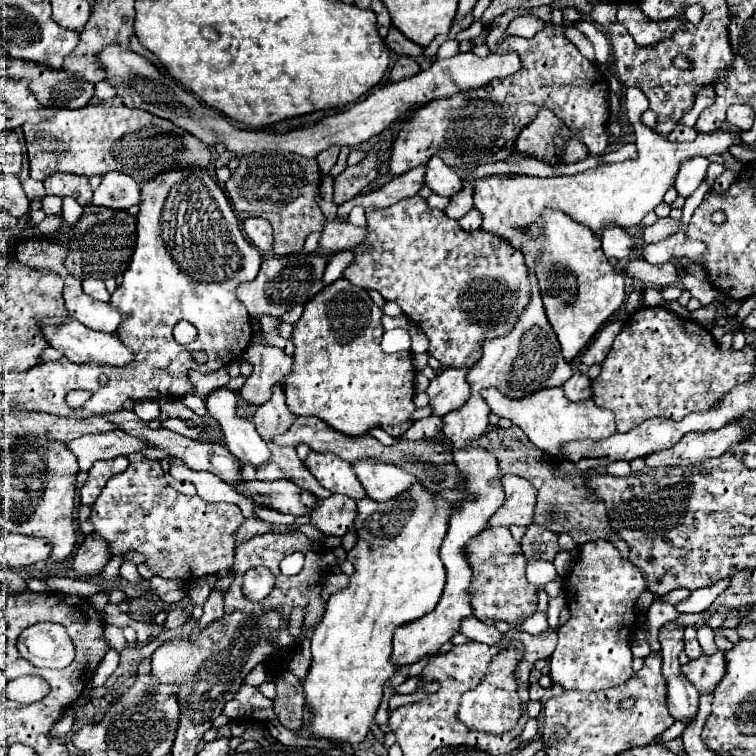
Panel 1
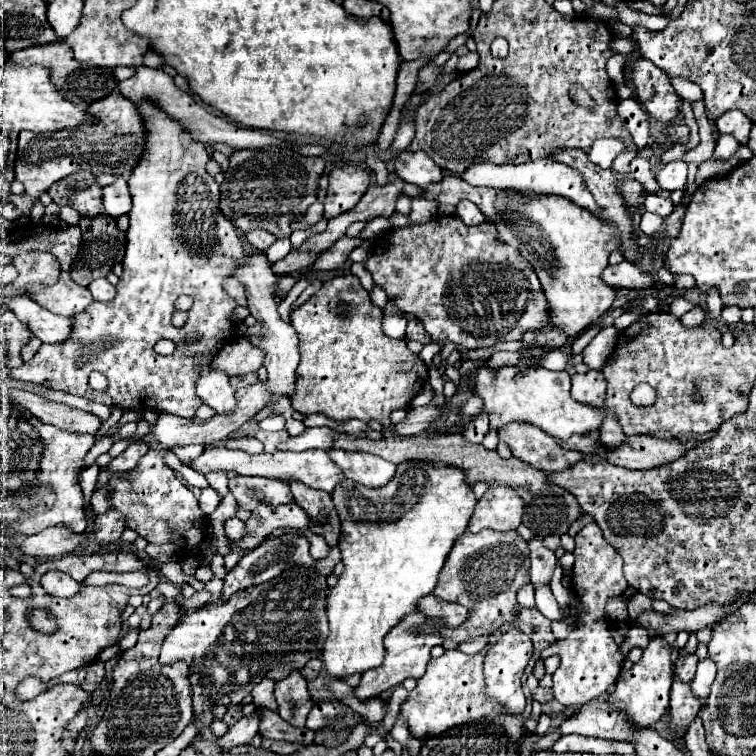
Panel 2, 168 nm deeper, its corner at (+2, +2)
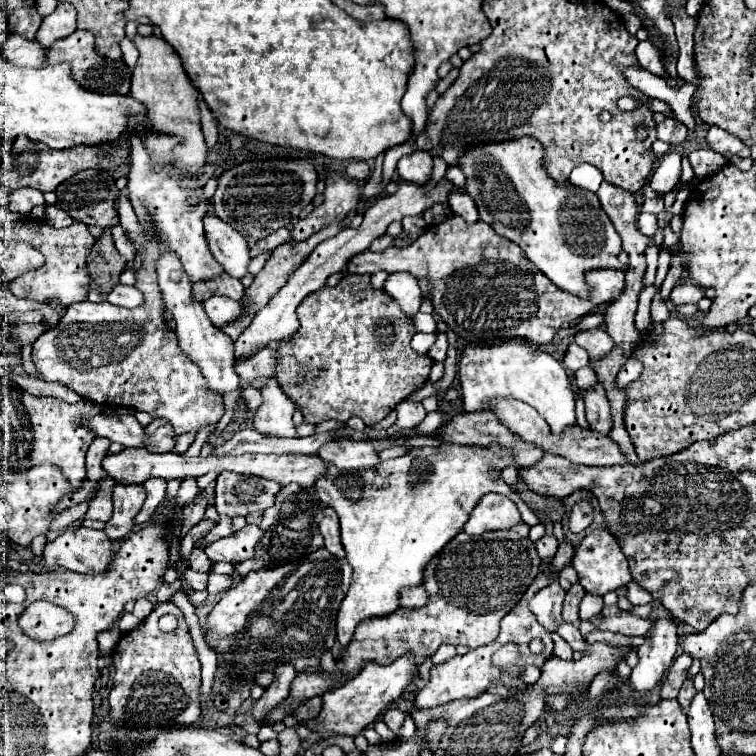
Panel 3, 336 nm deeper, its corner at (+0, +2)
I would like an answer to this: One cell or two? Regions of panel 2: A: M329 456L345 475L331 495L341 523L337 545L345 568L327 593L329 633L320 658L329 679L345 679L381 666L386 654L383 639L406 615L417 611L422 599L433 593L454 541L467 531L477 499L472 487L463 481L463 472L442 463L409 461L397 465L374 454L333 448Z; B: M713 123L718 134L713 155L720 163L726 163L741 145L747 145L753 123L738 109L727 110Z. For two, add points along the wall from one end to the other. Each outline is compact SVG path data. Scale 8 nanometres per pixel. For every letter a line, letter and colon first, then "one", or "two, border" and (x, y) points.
A: two, border (397, 465), (393, 477), (383, 486), (371, 488), (345, 479)
B: two, border (718, 135), (729, 133), (740, 145)

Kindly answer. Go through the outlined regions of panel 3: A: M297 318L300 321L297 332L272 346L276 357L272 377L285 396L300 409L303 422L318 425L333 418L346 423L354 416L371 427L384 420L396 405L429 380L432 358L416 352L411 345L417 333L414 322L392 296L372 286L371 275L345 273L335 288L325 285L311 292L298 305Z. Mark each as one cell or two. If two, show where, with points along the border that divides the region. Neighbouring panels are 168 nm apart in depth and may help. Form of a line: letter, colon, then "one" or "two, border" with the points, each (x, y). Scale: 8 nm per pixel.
A: one

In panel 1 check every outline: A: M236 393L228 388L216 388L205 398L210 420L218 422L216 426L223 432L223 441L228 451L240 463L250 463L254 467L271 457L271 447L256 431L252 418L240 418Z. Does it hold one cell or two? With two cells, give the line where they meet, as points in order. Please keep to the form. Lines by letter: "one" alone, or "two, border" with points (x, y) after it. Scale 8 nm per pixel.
A: one

